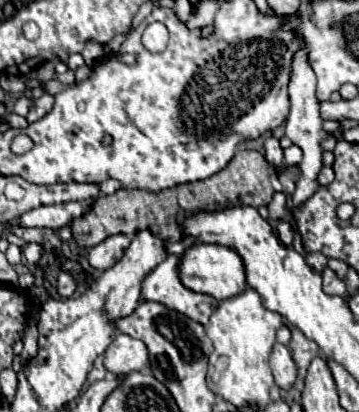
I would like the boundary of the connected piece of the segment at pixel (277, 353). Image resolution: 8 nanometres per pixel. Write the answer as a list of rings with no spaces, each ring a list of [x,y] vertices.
[[[274,344],[272,356],[270,356],[270,368],[272,368],[274,382],[284,392],[288,392],[288,388],[292,386],[292,380],[296,380],[296,364],[292,360],[290,350],[284,344]]]

